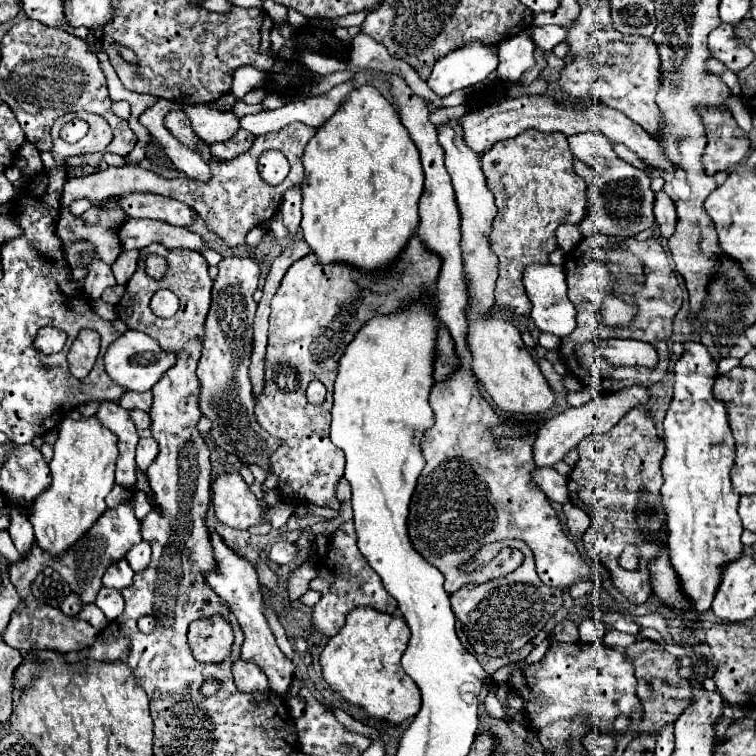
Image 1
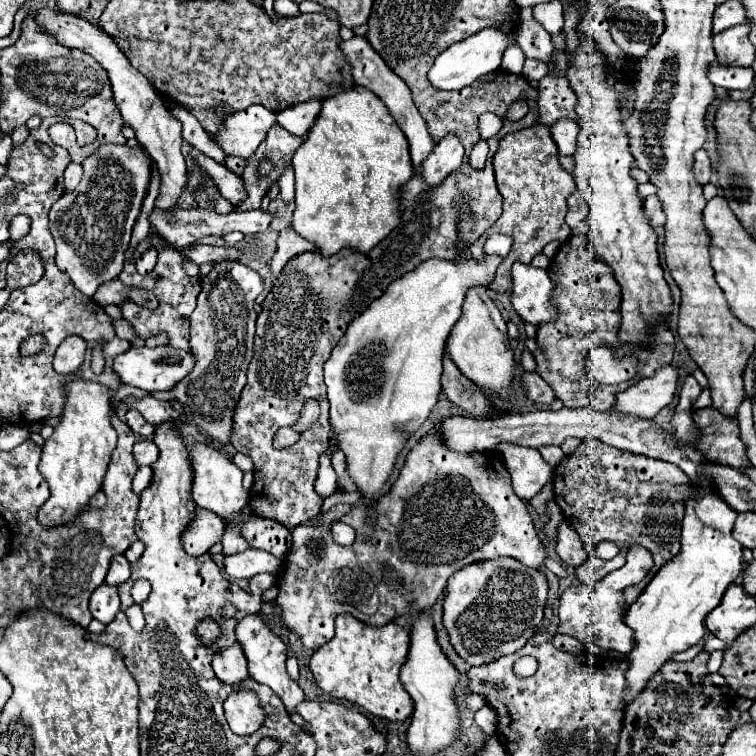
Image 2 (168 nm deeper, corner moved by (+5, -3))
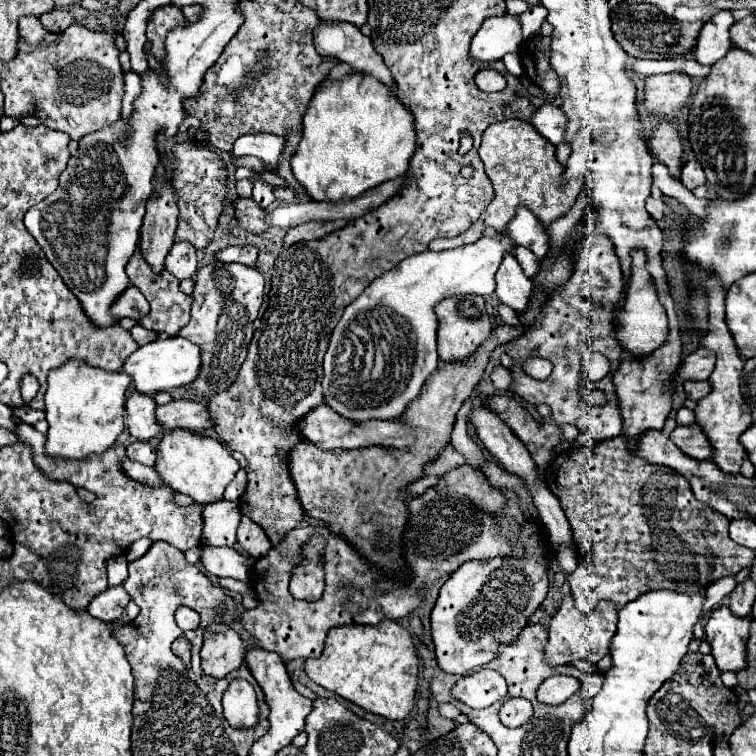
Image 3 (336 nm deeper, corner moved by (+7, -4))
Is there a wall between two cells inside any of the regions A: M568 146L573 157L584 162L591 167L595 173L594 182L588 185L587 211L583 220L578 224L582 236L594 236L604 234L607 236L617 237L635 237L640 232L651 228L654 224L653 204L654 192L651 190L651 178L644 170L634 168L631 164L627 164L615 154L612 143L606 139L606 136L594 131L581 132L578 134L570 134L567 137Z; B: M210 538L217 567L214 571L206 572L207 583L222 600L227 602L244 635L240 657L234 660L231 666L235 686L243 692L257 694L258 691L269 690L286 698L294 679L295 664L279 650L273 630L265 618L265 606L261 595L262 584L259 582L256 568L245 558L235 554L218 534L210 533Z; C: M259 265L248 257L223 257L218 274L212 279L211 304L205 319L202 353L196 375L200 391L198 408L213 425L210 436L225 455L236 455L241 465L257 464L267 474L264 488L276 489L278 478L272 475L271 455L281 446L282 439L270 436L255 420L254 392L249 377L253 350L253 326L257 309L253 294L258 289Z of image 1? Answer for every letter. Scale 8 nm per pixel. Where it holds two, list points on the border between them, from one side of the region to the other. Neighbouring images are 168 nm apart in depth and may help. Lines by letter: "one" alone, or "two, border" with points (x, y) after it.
A: one
B: two, border (240, 657), (250, 659), (256, 664), (267, 678), (267, 687), (269, 689)
C: one

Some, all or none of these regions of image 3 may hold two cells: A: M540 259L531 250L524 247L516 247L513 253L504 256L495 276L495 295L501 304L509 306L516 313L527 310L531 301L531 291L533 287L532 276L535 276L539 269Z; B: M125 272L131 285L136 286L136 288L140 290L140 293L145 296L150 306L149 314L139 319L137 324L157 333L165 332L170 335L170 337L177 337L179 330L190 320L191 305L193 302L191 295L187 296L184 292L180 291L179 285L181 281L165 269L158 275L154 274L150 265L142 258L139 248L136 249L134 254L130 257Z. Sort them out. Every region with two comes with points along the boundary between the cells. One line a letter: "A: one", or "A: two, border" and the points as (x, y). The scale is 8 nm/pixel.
A: two, border (513, 253), (513, 258), (531, 278)
B: one

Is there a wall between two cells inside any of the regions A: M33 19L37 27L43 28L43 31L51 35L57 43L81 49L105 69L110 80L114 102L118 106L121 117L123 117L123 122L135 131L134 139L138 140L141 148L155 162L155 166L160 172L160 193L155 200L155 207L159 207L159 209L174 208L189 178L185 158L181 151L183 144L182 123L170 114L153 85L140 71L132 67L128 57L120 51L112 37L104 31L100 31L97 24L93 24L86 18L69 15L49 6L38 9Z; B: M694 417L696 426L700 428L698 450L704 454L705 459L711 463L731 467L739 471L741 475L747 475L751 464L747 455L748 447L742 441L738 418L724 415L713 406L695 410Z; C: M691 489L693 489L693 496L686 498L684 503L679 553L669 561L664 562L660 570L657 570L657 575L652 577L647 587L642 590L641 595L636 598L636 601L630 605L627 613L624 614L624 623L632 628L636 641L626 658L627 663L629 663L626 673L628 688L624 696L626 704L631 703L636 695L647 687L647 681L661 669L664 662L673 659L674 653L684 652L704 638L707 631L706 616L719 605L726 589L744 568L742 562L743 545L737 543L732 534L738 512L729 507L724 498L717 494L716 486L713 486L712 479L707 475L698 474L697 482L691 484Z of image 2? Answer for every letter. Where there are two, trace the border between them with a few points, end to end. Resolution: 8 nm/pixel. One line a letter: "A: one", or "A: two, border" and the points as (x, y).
A: one
B: one
C: one

